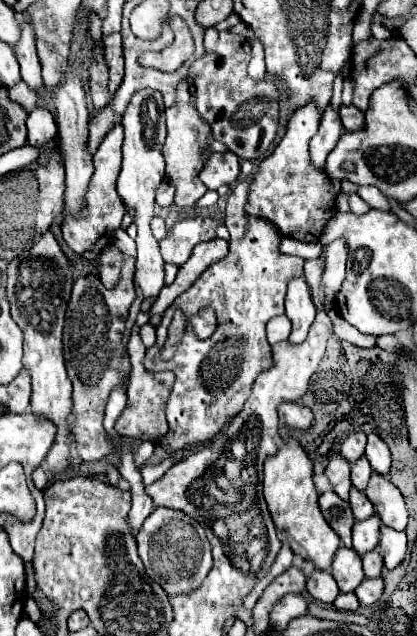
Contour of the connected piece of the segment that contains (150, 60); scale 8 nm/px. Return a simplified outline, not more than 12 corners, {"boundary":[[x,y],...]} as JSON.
{"boundary":[[169,24],[175,40],[161,52],[143,52],[139,66],[173,72],[193,54],[189,26]]}

